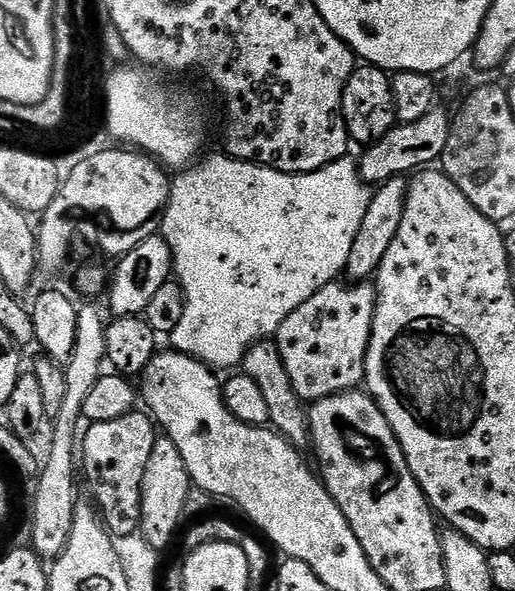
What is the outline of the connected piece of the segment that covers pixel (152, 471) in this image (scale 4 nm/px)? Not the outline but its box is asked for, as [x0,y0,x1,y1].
[140,437,191,551]

